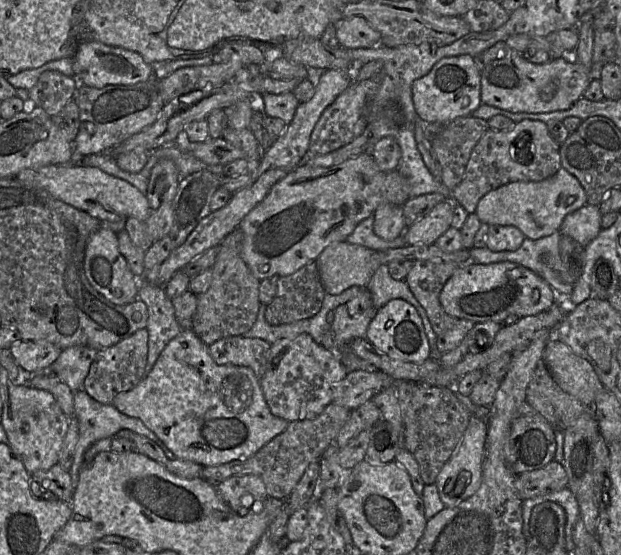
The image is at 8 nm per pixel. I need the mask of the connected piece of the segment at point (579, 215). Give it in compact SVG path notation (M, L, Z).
M586 204L566 215L558 231L586 247L602 230L602 216L599 206Z

